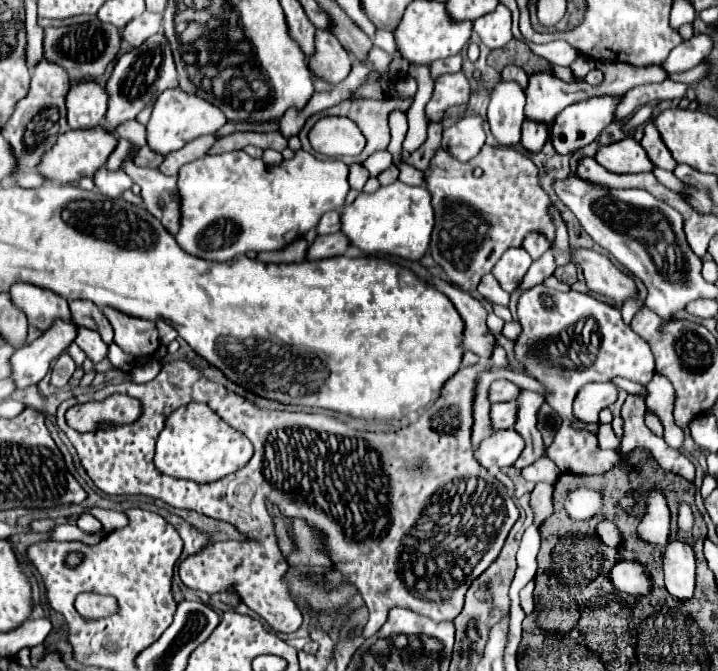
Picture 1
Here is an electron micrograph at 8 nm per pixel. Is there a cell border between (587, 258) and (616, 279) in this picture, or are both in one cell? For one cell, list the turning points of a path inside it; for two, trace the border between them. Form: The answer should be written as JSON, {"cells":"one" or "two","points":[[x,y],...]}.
{"cells":"one","points":[[603,267]]}

